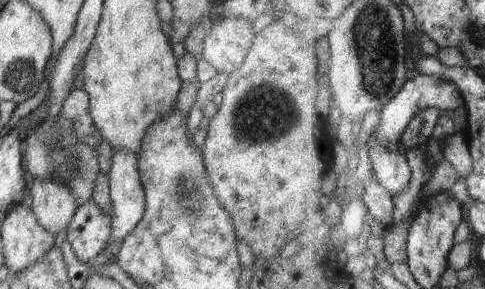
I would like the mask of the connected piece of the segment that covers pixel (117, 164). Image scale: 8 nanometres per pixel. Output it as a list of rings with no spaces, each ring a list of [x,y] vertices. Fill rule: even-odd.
[[[114,150],[107,177],[114,207],[114,217],[111,217],[112,235],[110,241],[106,243],[106,249],[110,249],[109,245],[123,242],[142,220],[146,193],[140,182],[137,157],[130,151]]]

